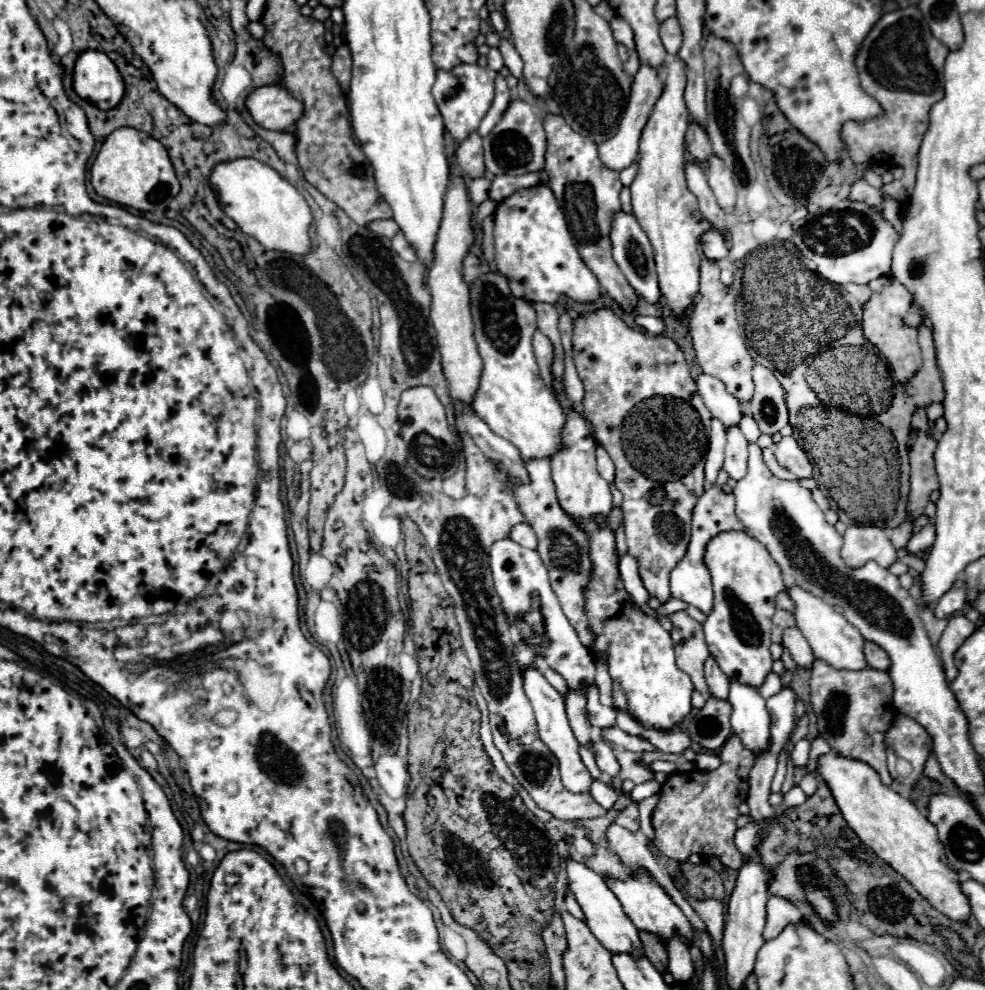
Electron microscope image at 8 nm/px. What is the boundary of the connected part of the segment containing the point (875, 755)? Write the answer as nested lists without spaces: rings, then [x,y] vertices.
[[[816,660],[812,664],[812,676],[810,676],[810,698],[812,698],[812,708],[816,712],[816,718],[818,718],[818,734],[830,744],[830,748],[836,754],[856,758],[856,760],[870,764],[880,774],[880,780],[886,786],[890,786],[894,780],[888,772],[886,744],[884,744],[886,732],[890,730],[890,726],[894,722],[894,714],[896,714],[896,708],[892,704],[892,680],[890,680],[890,676],[886,672],[880,672],[880,670],[858,670],[858,672],[836,670],[836,668],[828,668],[828,664]]]

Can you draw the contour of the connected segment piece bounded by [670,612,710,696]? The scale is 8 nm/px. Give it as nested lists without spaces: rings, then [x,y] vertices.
[[[676,612],[670,616],[672,640],[676,650],[676,664],[682,672],[692,678],[698,692],[708,696],[708,686],[704,680],[704,662],[710,656],[700,622],[692,620],[686,612]]]

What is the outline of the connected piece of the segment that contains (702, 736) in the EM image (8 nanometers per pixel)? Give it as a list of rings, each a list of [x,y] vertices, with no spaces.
[[[708,698],[706,706],[698,712],[692,712],[682,726],[694,744],[706,750],[718,750],[732,734],[730,728],[730,704],[726,700]]]

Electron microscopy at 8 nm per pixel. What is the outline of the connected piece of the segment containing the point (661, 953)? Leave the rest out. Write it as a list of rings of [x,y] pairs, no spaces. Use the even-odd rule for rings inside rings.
[[[640,932],[640,940],[642,940],[642,948],[646,958],[654,964],[656,970],[664,972],[664,968],[668,966],[668,954],[666,954],[666,946],[660,940],[660,936],[652,934],[652,932]]]

